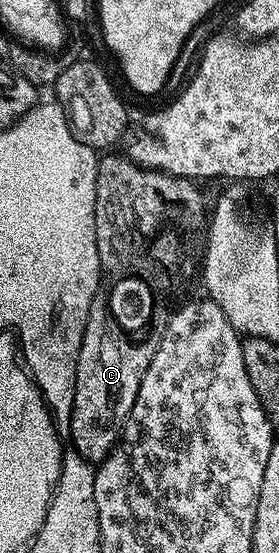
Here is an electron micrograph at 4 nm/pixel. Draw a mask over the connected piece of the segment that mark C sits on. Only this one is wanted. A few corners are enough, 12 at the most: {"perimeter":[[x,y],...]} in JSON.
{"perimeter":[[90,302],[68,432],[105,460],[138,398],[157,341],[135,344]]}

